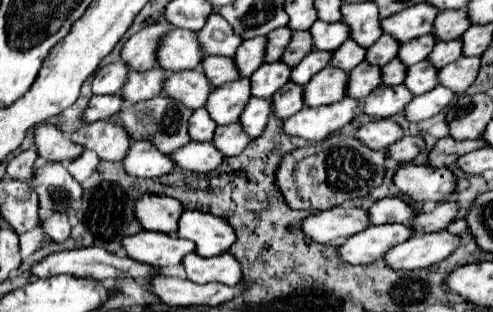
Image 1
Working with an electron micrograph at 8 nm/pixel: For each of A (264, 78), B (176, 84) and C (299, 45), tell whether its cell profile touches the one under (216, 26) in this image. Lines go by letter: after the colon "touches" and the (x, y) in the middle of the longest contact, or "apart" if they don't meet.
A: apart
B: apart
C: apart

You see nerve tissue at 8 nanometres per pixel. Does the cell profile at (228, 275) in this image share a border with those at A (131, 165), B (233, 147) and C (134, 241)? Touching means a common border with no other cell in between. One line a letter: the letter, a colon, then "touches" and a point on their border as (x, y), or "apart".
A: apart
B: apart
C: touches (187, 255)

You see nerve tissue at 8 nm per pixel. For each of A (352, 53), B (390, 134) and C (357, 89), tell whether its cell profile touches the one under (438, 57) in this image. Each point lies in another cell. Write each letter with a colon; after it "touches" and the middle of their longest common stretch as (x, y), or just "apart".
A: apart
B: apart
C: apart

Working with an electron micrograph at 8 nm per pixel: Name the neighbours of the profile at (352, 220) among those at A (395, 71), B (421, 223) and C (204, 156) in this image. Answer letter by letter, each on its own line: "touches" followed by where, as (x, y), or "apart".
A: apart
B: apart
C: apart

